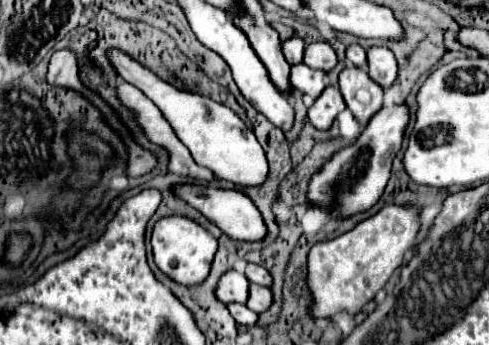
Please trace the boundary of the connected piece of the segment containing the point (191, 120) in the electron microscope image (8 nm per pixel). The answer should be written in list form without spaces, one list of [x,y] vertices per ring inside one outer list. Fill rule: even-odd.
[[[106,49],[110,65],[116,73],[128,81],[130,85],[138,87],[152,103],[162,111],[166,121],[172,125],[178,139],[188,147],[194,161],[198,165],[208,167],[216,177],[226,179],[234,185],[262,185],[268,175],[268,163],[264,157],[264,149],[260,147],[252,129],[226,105],[212,101],[210,97],[202,97],[196,93],[186,93],[176,89],[174,85],[162,81],[154,71],[132,59],[130,55],[122,53],[120,49]]]

